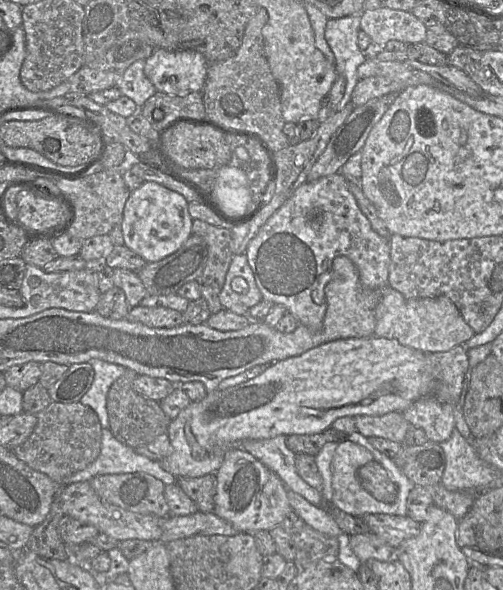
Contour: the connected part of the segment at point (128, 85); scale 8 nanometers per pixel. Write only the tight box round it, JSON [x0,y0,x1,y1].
[116,59,157,108]

